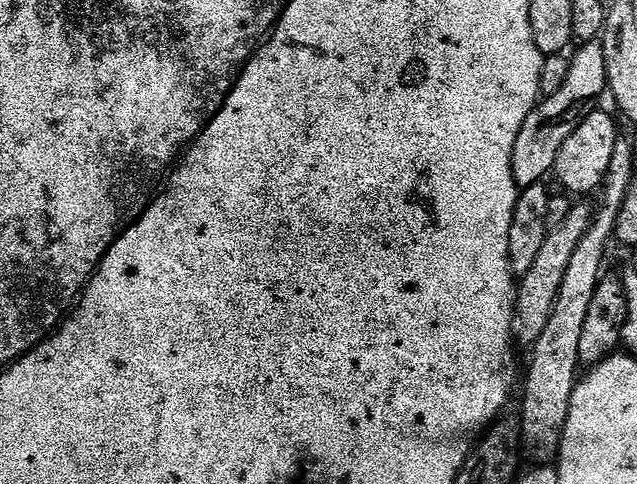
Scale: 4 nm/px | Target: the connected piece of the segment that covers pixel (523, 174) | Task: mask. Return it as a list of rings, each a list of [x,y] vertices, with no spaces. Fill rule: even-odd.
[[[599,41],[586,42],[579,47],[576,55],[571,55],[570,72],[566,76],[566,84],[558,88],[558,92],[547,95],[537,101],[535,108],[526,116],[522,128],[516,137],[512,153],[512,175],[517,187],[527,188],[537,185],[540,178],[549,177],[550,171],[556,165],[556,157],[566,144],[570,132],[580,122],[581,118],[593,109],[596,97],[608,90],[608,73],[604,48]]]

